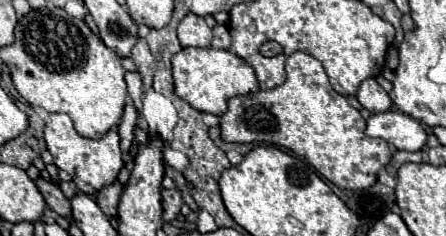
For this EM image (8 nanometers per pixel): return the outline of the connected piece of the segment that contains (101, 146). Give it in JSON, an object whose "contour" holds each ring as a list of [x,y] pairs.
{"contour":[[[51,114],[51,120],[45,124],[45,142],[49,152],[53,154],[53,160],[57,164],[57,168],[65,170],[75,186],[85,192],[85,194],[97,194],[105,184],[113,184],[121,172],[121,168],[125,166],[123,162],[123,154],[119,148],[119,134],[109,130],[103,138],[99,140],[89,140],[83,138],[81,134],[77,134],[77,130],[73,128],[73,122],[67,114]]]}

